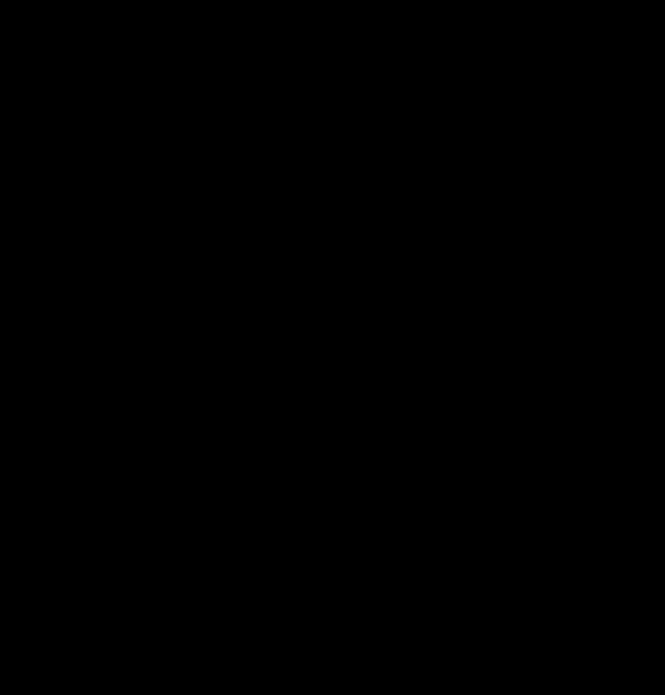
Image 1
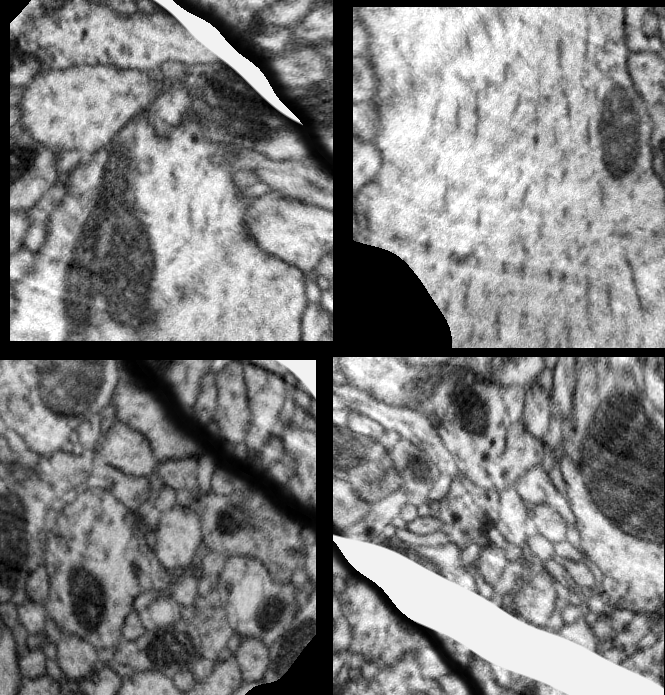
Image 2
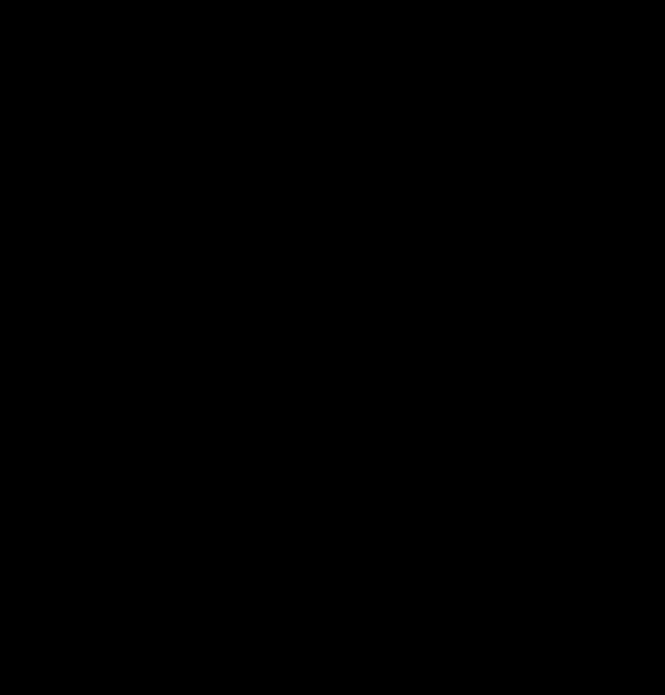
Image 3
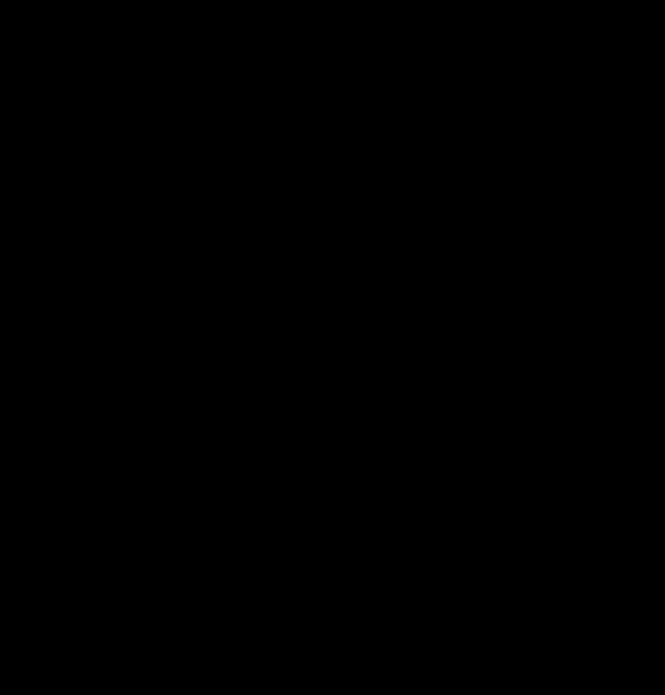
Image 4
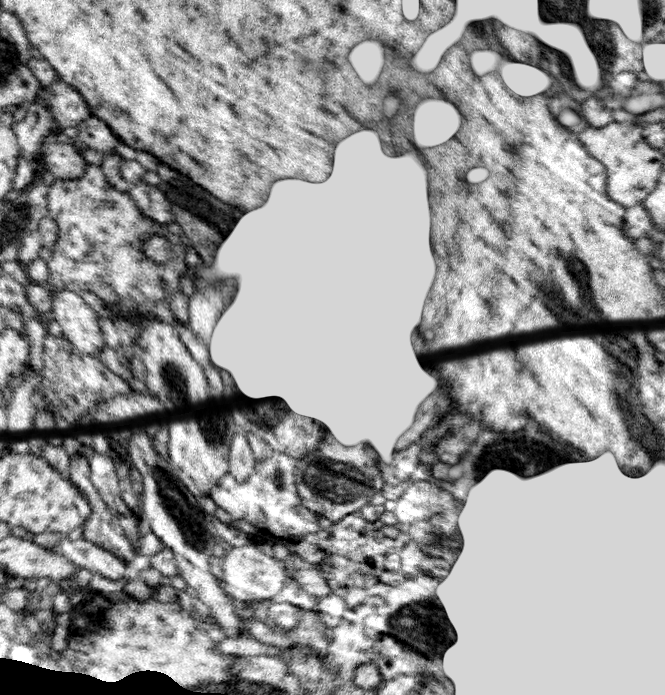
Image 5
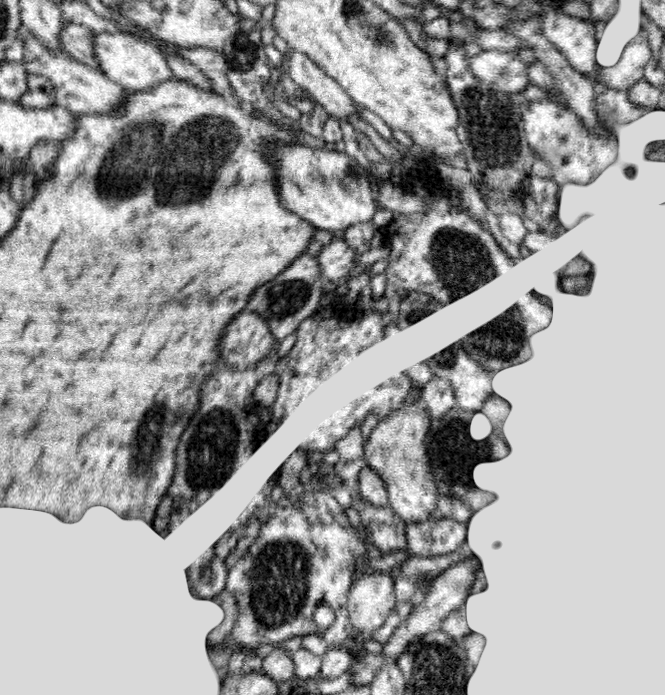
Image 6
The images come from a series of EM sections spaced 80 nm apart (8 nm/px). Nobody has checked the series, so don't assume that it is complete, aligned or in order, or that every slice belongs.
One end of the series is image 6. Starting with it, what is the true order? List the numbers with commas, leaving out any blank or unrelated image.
6, 2, 5

